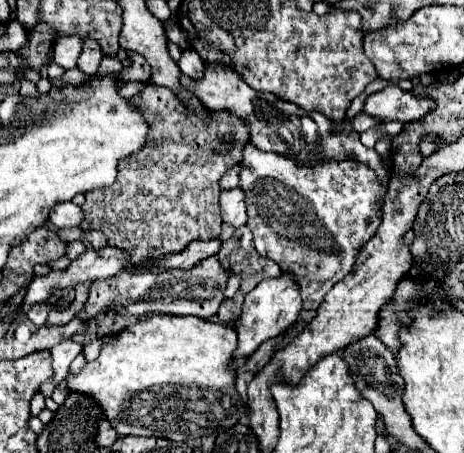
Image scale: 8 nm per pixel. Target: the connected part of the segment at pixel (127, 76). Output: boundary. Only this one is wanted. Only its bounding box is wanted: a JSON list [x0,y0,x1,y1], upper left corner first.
[122,54,150,84]

